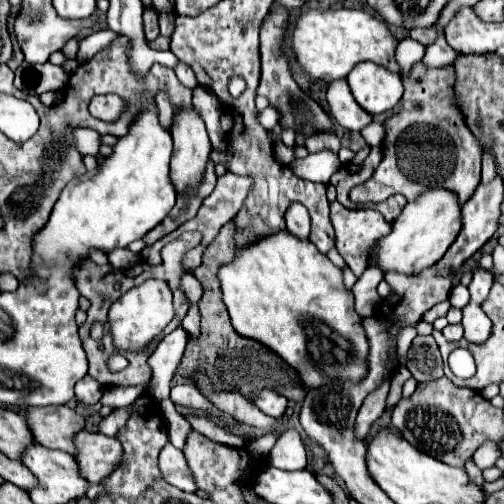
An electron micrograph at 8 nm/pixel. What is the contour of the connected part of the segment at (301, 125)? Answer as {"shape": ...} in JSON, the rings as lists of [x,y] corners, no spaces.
{"shape":[[[283,8],[275,10],[265,20],[265,24],[261,28],[261,82],[259,82],[257,94],[259,96],[265,96],[269,100],[269,106],[273,106],[279,112],[279,116],[281,116],[279,118],[279,124],[271,130],[271,136],[273,136],[273,142],[275,144],[281,142],[281,134],[287,128],[295,130],[295,134],[303,134],[305,138],[309,138],[309,136],[313,136],[317,132],[335,132],[329,114],[313,98],[309,98],[295,84],[295,80],[291,78],[287,58],[281,52],[281,42],[283,42],[285,28],[287,28],[287,10],[283,10]]]}

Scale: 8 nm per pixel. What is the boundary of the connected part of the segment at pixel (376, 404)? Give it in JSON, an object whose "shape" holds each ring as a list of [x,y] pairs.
{"shape":[[[389,376],[385,378],[385,384],[381,384],[381,388],[377,392],[373,392],[373,396],[369,396],[369,400],[365,400],[365,404],[361,406],[361,412],[357,414],[355,420],[355,432],[357,436],[365,438],[369,434],[371,424],[383,414],[385,406],[387,406],[387,392],[389,392]]]}

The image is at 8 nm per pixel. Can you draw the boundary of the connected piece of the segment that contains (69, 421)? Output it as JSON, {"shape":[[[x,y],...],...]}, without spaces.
{"shape":[[[69,406],[29,408],[25,418],[37,444],[65,450],[69,454],[73,454],[73,432],[79,432],[85,426],[83,416]]]}

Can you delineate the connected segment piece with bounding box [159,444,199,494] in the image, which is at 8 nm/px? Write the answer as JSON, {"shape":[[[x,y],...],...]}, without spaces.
{"shape":[[[167,444],[161,454],[159,454],[159,470],[163,472],[163,478],[181,488],[183,492],[199,492],[197,484],[195,484],[195,476],[191,472],[191,468],[187,466],[187,460],[183,456],[181,450],[177,450],[173,444]]]}

